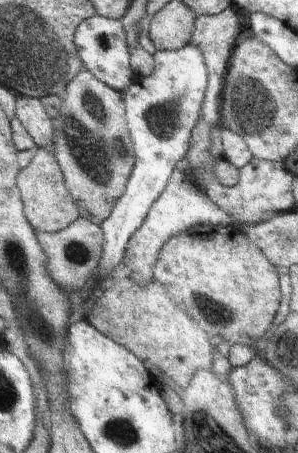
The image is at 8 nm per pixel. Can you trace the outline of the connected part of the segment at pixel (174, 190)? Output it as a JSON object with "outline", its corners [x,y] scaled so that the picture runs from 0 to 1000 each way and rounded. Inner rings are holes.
{"outline":[[[591,373],[577,382],[560,413],[547,419],[547,428],[507,455],[487,490],[426,539],[409,578],[443,600],[433,609],[440,623],[453,623],[466,631],[493,631],[510,618],[507,596],[520,587],[527,556],[540,552],[547,539],[581,521],[671,497],[815,499],[809,490],[795,490],[789,477],[748,468],[715,442],[681,433],[641,386],[614,384]]]}

